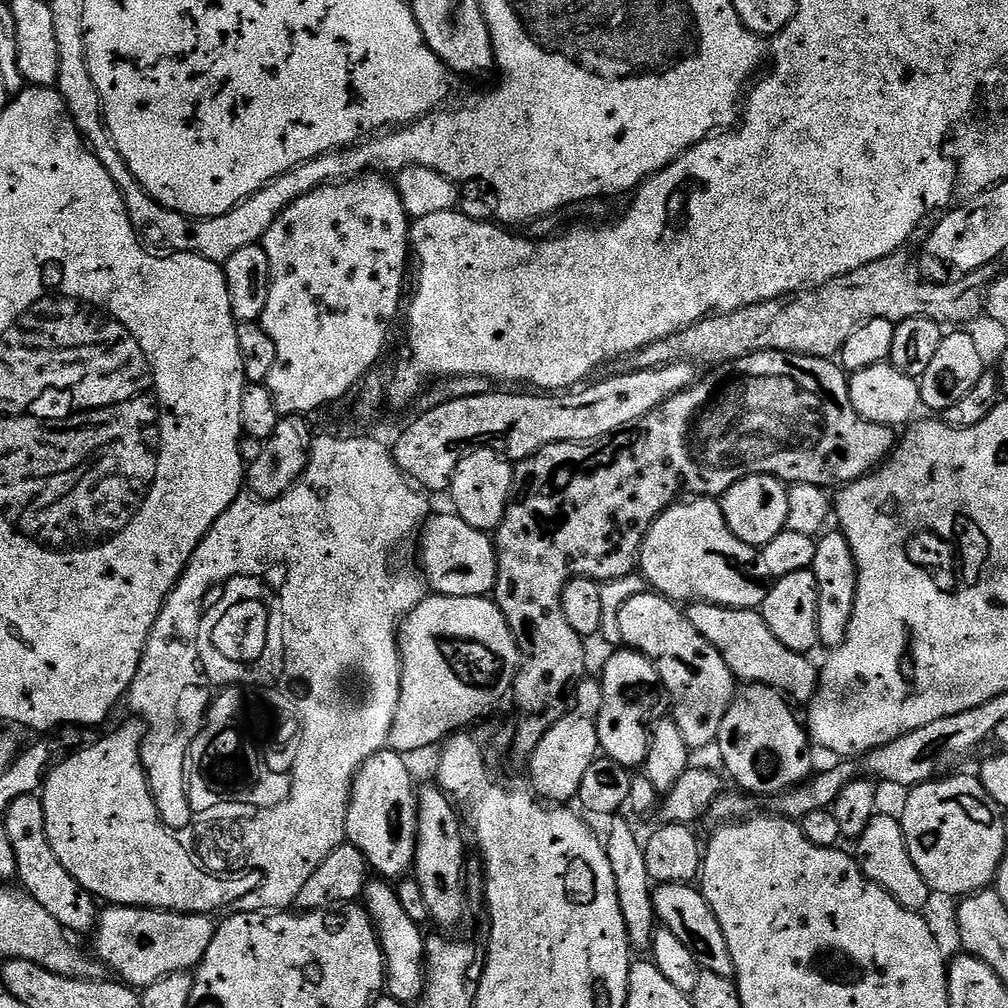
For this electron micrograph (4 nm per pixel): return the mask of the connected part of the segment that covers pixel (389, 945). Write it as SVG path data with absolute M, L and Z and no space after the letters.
M380 878L369 879L362 891L362 904L368 910L376 933L380 939L380 949L384 952L386 969L386 992L401 1006L415 1005L424 992L424 941L426 939L421 925L414 922L402 910L398 894L391 883Z

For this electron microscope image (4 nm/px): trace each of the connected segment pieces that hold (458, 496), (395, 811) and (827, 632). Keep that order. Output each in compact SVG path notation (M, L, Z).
M473 448L465 452L452 475L450 497L456 507L453 508L455 515L460 516L466 526L474 526L474 530L495 533L512 498L513 471L513 465L493 448Z
M381 750L373 752L372 755L364 757L362 763L355 769L354 775L351 777L352 790L348 793L348 813L346 814L346 840L347 843L353 844L358 850L362 850L362 854L366 858L369 869L377 877L383 878L388 882L396 882L401 878L407 877L413 871L414 863L416 861L416 793L417 789L412 788L412 772L408 769L408 764L403 755L391 750Z
M828 530L817 539L810 571L818 578L818 638L825 649L831 650L846 638L856 601L856 563L843 532Z

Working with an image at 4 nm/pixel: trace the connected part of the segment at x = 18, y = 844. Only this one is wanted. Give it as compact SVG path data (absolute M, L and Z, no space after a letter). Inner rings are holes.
M39 795L23 796L14 802L2 814L6 834L14 845L14 862L16 863L15 879L20 880L19 887L28 893L42 910L47 910L54 922L58 922L65 933L88 932L98 924L97 901L91 892L87 892L78 881L58 862L46 834L46 810L44 801ZM96 903L96 904L95 904ZM96 924L96 925L95 925Z

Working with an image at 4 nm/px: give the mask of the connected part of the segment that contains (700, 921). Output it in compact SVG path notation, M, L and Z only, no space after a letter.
M661 884L653 891L652 901L657 921L670 930L670 934L674 934L674 938L690 950L690 954L694 954L694 962L698 962L703 971L735 977L730 946L726 946L726 934L722 934L722 926L718 926L718 918L714 918L714 910L710 910L699 887L692 884Z

